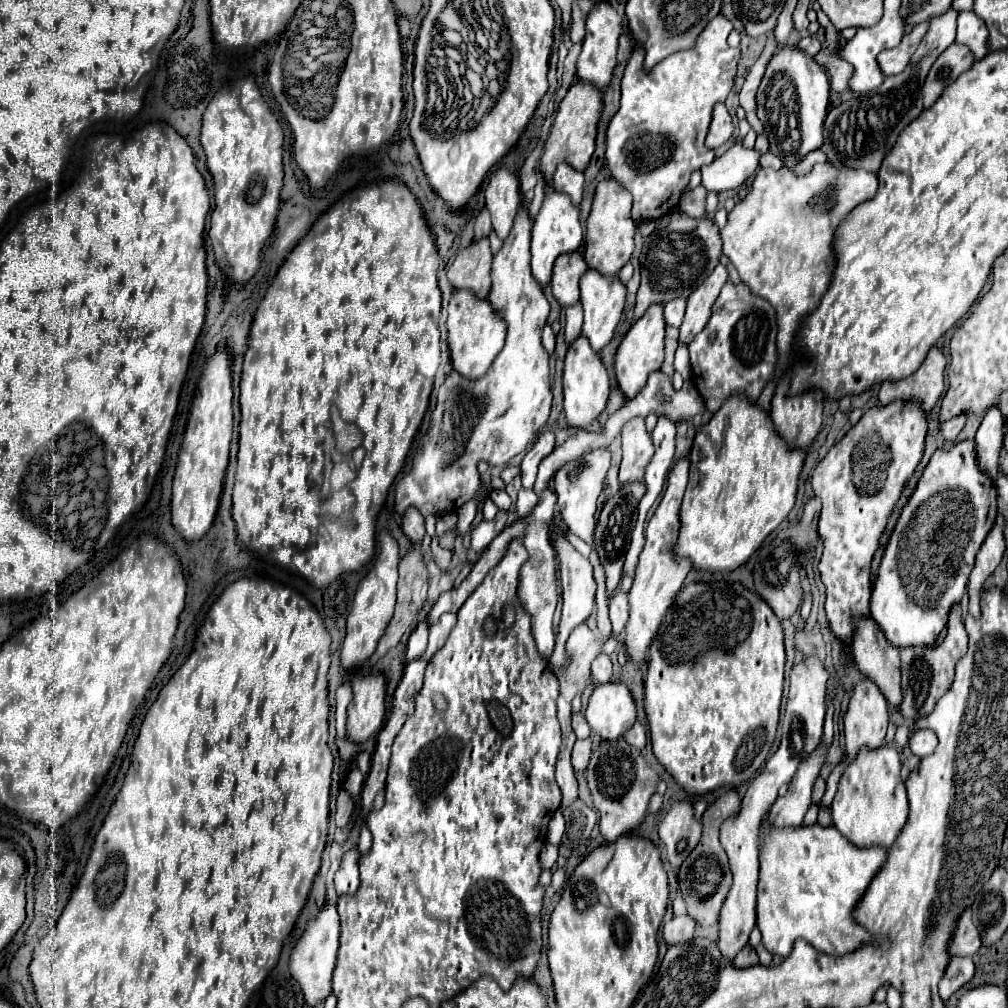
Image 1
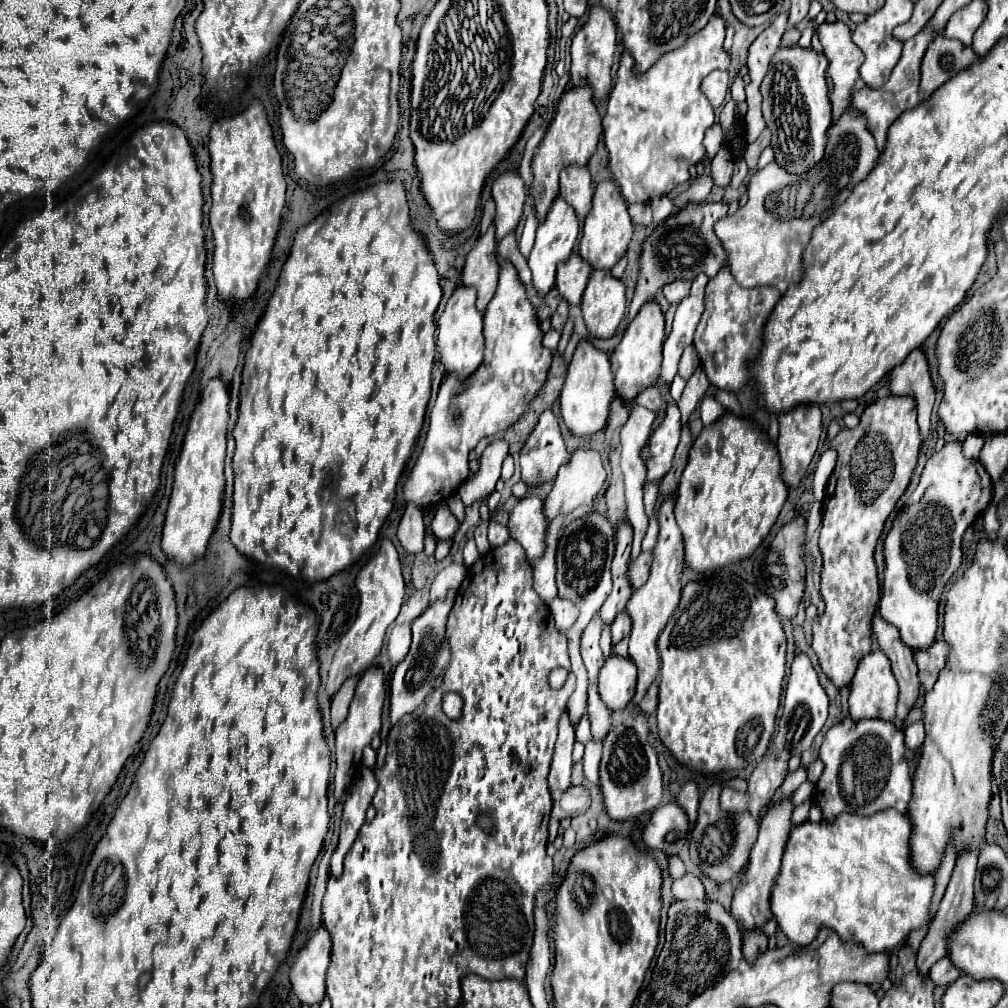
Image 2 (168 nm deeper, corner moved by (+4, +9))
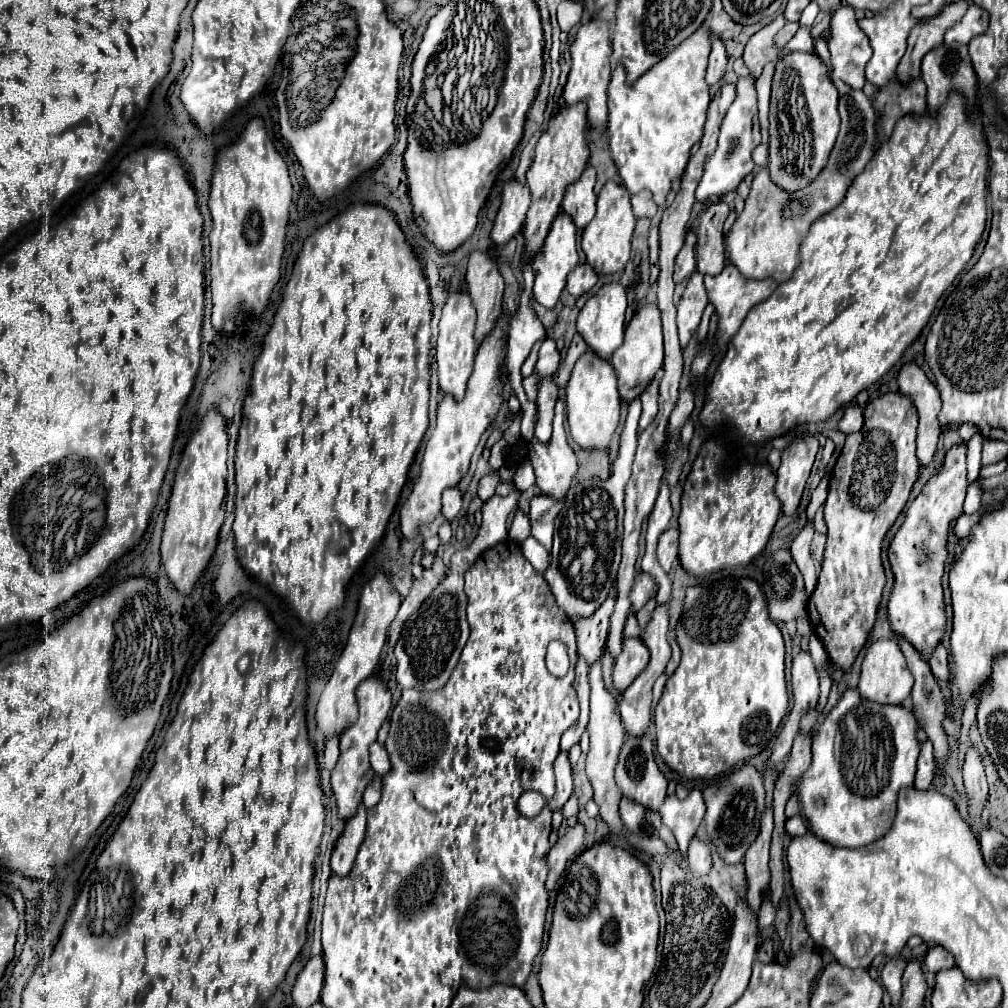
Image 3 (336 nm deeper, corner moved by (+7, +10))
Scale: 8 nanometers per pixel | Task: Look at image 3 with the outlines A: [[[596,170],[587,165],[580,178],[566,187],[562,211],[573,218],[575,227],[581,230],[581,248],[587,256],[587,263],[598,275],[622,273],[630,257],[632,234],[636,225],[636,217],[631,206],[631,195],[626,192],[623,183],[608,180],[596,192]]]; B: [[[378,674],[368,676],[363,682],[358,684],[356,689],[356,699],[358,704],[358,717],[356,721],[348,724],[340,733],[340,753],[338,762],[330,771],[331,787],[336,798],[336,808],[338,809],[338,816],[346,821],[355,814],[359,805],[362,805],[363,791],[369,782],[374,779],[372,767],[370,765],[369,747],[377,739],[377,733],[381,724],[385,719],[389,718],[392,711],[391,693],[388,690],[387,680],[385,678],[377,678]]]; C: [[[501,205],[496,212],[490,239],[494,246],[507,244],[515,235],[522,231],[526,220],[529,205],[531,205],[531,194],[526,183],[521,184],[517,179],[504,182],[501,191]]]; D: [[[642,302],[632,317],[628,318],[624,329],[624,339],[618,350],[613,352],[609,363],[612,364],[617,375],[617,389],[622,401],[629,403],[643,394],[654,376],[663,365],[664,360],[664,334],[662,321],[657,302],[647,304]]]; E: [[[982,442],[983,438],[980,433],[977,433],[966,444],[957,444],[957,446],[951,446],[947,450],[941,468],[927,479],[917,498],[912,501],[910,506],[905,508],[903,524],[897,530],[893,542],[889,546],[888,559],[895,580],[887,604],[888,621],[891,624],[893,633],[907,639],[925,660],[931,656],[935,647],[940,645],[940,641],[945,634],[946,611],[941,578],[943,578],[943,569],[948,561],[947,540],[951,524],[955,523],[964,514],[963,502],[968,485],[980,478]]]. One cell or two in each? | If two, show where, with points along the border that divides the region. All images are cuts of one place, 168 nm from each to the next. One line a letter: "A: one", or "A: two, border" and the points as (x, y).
A: two, border (597, 192), (594, 215), (582, 231)
B: one
C: one
D: one
E: two, border (966, 444), (965, 466), (968, 484)

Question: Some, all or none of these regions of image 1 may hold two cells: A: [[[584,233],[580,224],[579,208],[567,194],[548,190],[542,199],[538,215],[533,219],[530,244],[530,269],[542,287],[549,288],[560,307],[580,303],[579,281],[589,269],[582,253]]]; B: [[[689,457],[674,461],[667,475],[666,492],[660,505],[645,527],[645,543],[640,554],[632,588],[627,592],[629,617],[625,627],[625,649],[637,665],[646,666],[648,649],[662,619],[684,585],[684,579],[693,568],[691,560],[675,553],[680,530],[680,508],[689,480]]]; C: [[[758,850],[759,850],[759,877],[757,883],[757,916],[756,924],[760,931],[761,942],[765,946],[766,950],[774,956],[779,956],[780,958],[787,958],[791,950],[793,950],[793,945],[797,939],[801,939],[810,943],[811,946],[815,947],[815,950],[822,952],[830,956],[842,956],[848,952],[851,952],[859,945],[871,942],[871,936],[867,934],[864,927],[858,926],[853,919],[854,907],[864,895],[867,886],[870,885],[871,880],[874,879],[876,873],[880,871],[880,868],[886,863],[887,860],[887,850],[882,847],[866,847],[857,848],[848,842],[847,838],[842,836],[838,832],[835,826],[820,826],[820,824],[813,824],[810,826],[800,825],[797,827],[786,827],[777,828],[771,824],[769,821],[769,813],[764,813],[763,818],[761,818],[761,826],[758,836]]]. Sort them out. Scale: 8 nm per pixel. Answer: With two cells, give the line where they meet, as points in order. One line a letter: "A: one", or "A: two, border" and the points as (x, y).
A: two, border (581, 250), (576, 249), (562, 253), (553, 262), (548, 287)
B: one
C: one

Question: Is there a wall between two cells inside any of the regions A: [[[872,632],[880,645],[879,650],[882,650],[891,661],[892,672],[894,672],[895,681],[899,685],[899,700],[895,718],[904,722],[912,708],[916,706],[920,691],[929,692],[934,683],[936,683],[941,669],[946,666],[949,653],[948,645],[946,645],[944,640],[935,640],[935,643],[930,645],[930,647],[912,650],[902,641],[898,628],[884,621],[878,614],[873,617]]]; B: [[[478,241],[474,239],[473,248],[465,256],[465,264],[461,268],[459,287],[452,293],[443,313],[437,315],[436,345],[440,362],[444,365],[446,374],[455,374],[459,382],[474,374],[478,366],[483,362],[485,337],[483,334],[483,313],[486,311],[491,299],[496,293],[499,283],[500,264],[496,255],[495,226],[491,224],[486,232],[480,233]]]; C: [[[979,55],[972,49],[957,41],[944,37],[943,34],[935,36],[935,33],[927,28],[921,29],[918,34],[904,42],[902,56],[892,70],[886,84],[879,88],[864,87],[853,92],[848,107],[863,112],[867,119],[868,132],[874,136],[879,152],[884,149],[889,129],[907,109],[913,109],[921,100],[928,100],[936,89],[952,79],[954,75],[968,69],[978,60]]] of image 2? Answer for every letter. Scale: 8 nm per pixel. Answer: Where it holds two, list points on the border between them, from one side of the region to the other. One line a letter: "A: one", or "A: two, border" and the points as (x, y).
A: two, border (914, 650), (914, 663), (917, 667), (921, 689)
B: two, border (460, 283), (470, 286), (476, 292), (475, 306), (482, 314)
C: two, border (934, 35), (925, 48), (920, 61), (918, 90), (921, 99)

